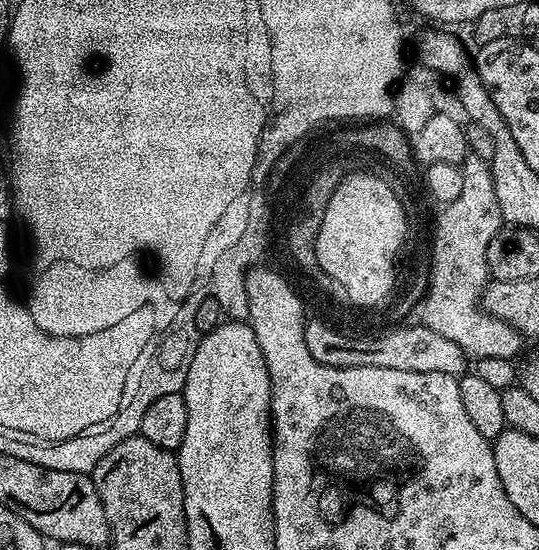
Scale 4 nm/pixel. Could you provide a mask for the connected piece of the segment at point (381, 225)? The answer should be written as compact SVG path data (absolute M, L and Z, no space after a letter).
M353 170L351 173L345 174L340 180L340 184L334 189L334 197L332 198L332 207L326 208L324 215L324 226L318 231L318 255L320 263L324 263L327 271L332 271L334 281L337 288L341 292L348 294L348 299L352 303L357 303L360 307L372 307L375 303L383 304L386 300L388 292L388 283L392 283L392 262L396 256L396 243L400 243L400 235L404 235L404 215L400 215L400 202L392 199L392 191L388 191L388 186L384 183L376 183L376 179L371 179L369 175L360 175Z

